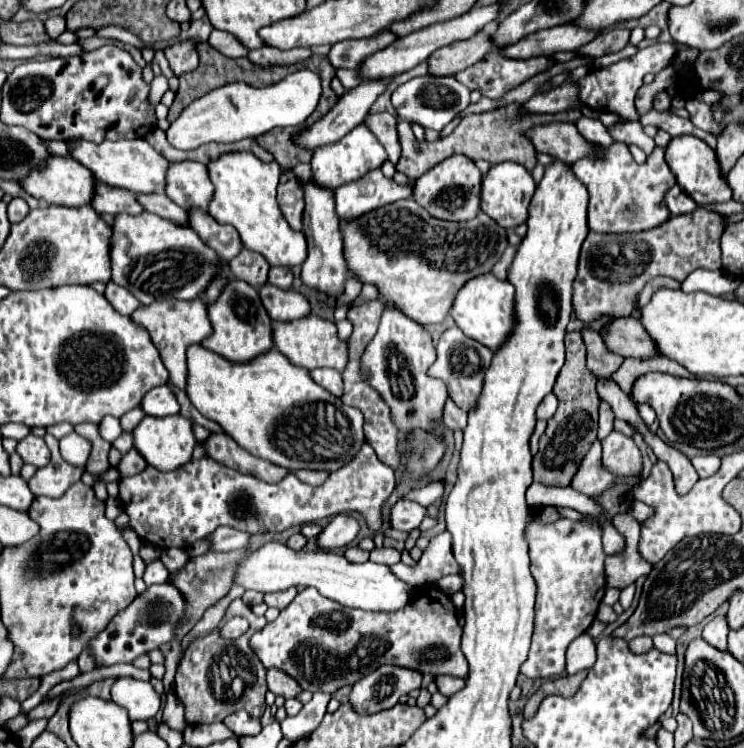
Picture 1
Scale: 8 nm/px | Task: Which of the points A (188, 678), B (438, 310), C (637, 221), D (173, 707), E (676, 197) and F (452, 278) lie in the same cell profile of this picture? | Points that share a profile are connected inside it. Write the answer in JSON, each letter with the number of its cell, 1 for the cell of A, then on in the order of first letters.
{"A":1,"B":2,"C":3,"D":4,"E":5,"F":2}

